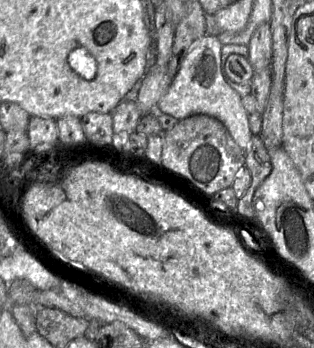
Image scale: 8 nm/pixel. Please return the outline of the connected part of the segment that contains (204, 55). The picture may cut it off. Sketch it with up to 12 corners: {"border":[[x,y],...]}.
{"border":[[215,36],[197,39],[156,112],[199,114],[245,151],[253,135],[242,97],[222,74]]}

